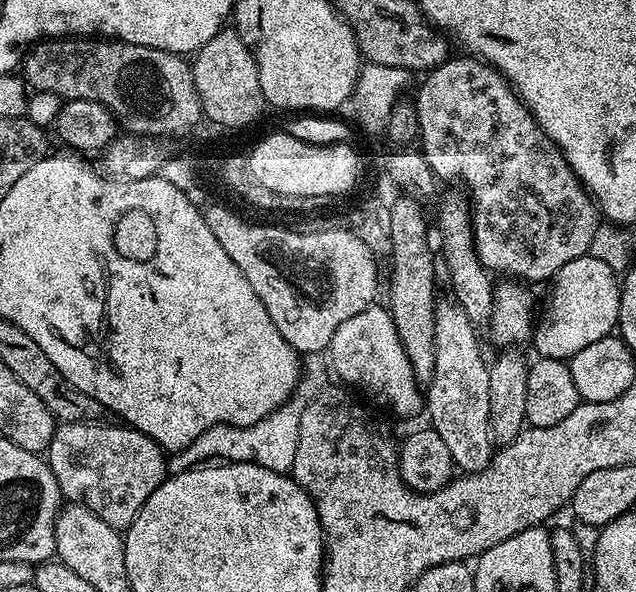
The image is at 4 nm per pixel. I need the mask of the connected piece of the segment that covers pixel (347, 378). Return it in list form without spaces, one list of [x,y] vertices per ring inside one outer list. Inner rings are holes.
[[[373,304],[358,316],[350,316],[338,328],[332,337],[330,355],[332,354],[332,370],[345,387],[357,386],[360,390],[372,394],[372,398],[380,406],[385,406],[392,414],[400,418],[412,418],[422,410],[422,390],[418,385],[410,360],[402,348],[402,340],[398,340],[398,332],[394,328],[394,320],[383,305]]]

